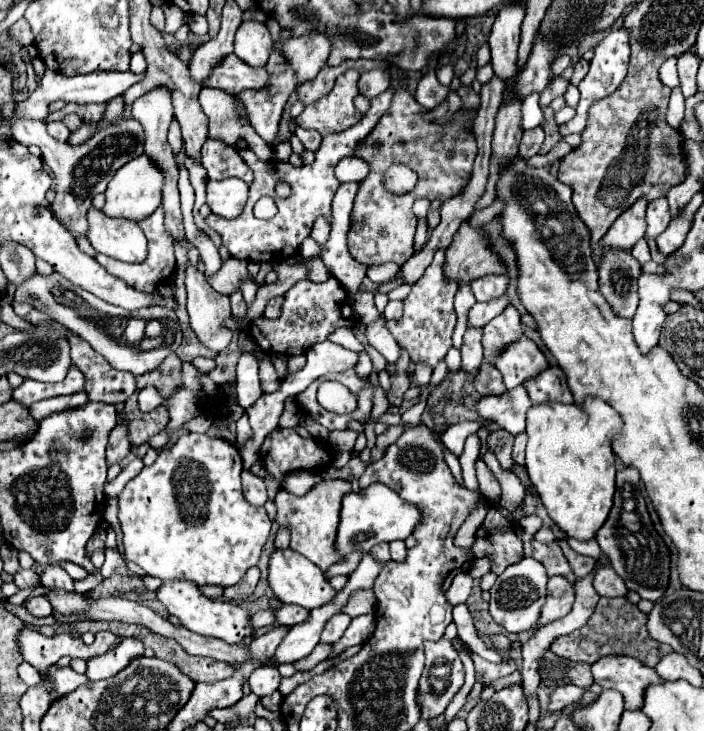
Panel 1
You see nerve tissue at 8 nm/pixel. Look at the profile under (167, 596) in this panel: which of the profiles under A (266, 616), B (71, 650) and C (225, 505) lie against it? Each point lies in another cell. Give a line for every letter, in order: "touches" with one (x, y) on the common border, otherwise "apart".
A: touches (252, 623)
B: apart
C: touches (183, 579)

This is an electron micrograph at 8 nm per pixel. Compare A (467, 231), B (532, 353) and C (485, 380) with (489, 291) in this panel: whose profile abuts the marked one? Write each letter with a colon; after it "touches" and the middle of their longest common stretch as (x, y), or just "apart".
A: touches (486, 275)
B: apart
C: apart

